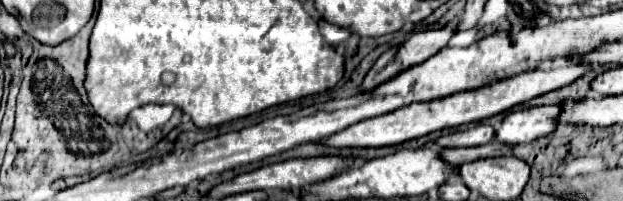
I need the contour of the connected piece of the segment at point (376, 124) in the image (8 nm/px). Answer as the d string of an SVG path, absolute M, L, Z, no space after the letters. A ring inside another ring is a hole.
M559 65L555 69L543 71L543 69L533 69L527 73L519 73L515 77L507 77L507 79L499 79L493 81L489 85L477 87L477 89L469 89L463 93L453 93L447 97L441 97L439 101L427 101L427 103L415 103L415 105L407 105L403 109L395 109L387 115L379 115L379 117L371 117L363 123L355 123L343 131L339 131L337 135L331 135L325 143L331 147L383 147L383 145L397 145L415 137L423 137L427 133L433 131L441 131L441 129L449 129L449 127L459 127L471 121L481 121L487 119L491 115L503 113L507 109L511 109L513 105L519 105L523 101L529 101L537 95L555 91L559 87L565 87L569 83L573 83L577 77L581 77L583 73L587 73L589 67L587 65Z

